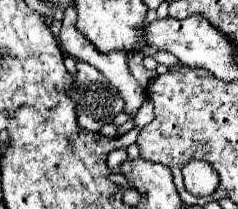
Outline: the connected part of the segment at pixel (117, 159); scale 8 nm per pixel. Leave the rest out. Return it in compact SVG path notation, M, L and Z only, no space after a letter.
M126 149L112 151L112 153L108 155L108 167L110 167L110 171L112 171L112 173L120 173L120 165L122 165L124 161L128 161Z

